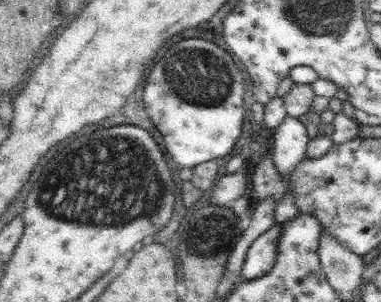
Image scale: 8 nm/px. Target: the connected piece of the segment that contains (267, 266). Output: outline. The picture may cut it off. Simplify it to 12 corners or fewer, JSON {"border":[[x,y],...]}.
{"border":[[274,224],[255,240],[243,263],[244,280],[274,268],[284,227]]}

